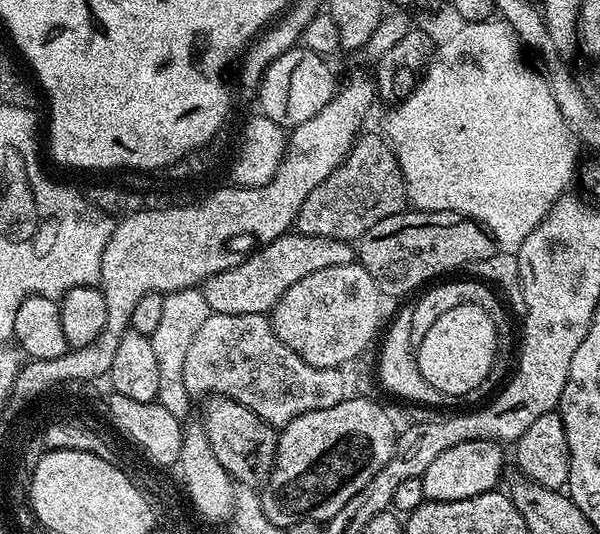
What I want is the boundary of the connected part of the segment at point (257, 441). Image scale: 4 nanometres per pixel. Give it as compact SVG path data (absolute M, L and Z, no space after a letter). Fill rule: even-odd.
M212 396L204 406L204 434L203 437L210 444L212 454L222 464L222 468L237 483L260 488L272 475L272 468L276 465L277 427L262 421L250 408L233 398Z

